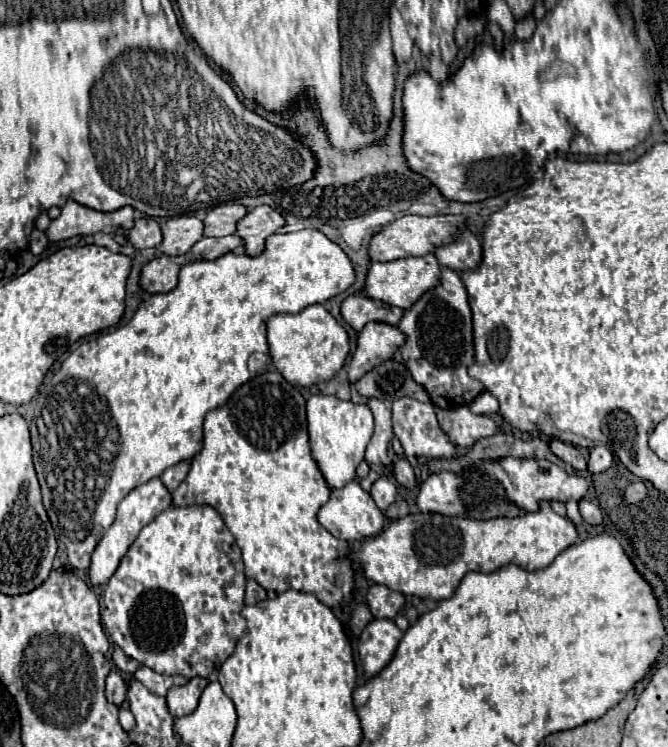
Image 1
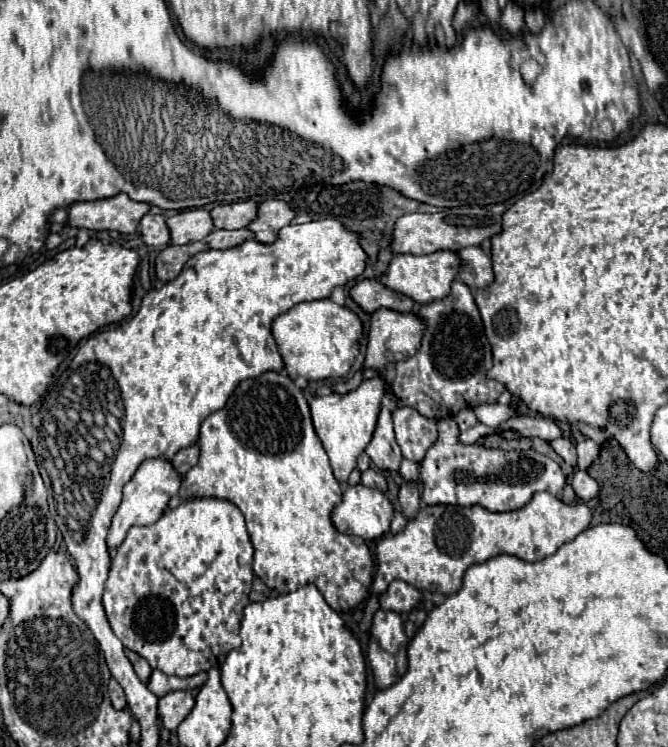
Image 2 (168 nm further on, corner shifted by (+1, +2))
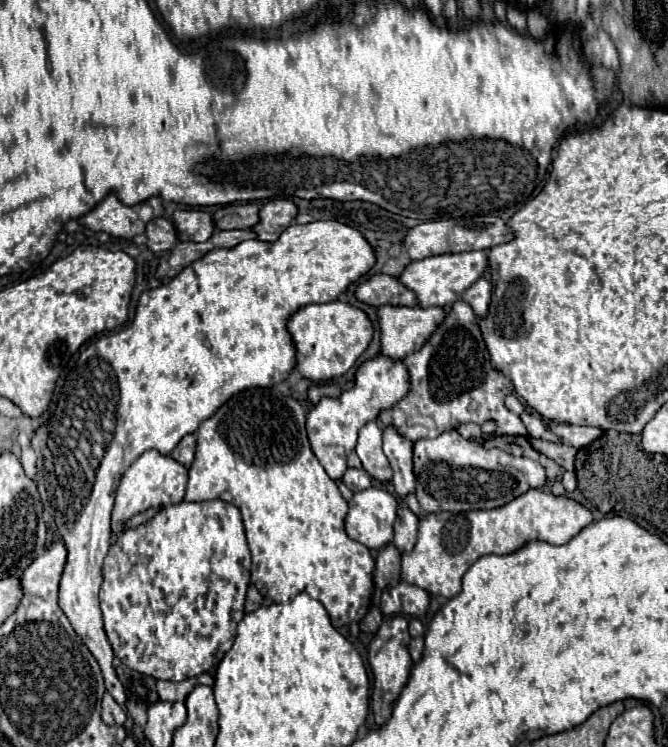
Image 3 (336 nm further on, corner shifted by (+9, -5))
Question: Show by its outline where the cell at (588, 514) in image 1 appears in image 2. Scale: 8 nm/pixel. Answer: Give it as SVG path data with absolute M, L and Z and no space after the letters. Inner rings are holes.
M578 469L578 471L574 473L572 487L574 487L576 497L578 497L580 501L590 501L592 497L598 495L598 483L596 483L586 471L582 471L582 469Z

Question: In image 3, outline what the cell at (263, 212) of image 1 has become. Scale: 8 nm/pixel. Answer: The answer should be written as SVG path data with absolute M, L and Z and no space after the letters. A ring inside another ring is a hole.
M270 200L260 208L260 222L252 228L262 242L276 242L282 230L286 230L296 218L298 210L290 200Z

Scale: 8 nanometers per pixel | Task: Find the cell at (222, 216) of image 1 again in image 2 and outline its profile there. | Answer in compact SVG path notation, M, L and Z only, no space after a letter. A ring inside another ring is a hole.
M236 201L228 205L216 205L212 219L216 229L242 229L258 217L256 201Z

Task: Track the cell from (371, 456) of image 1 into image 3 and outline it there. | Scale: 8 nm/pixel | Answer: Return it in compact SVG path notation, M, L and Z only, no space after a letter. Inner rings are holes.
M376 420L368 422L358 436L358 444L356 444L356 454L362 460L364 470L380 480L380 482L388 482L392 480L392 468L388 464L388 458L382 452L382 428L378 426Z

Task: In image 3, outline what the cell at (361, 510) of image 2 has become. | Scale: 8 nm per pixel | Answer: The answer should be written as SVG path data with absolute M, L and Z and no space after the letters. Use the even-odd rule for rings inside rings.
M368 488L356 492L348 502L350 510L346 514L346 534L368 546L370 550L384 548L394 538L394 522L398 502L394 496L380 488Z

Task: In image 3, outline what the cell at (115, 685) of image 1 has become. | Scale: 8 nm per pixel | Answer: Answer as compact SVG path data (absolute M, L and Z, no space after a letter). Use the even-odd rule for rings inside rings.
M106 692L102 700L102 720L110 726L122 726L126 722L126 712L116 704L110 692Z

